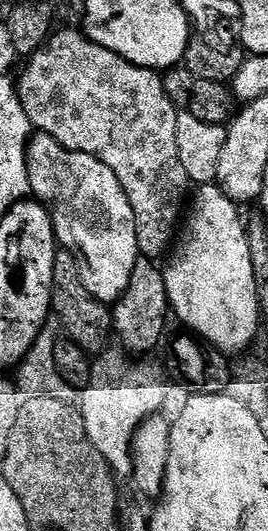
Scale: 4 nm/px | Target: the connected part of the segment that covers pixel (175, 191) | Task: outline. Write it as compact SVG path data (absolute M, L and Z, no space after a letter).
M78 29L55 30L48 45L29 56L27 63L30 64L23 69L22 76L17 76L16 82L31 128L52 137L67 151L88 153L104 161L104 165L108 165L108 169L116 173L120 185L124 185L128 201L132 201L132 209L138 222L139 252L146 257L158 257L154 255L162 254L165 256L171 250L172 240L188 199L188 178L180 161L180 150L177 149L176 141L177 117L180 111L166 96L163 76L159 72L151 71L149 67L132 65L124 57L93 43Z

